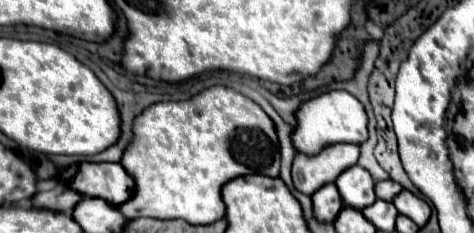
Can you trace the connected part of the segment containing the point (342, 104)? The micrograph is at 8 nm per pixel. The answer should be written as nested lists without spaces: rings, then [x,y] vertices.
[[[330,90],[316,98],[304,100],[296,110],[296,128],[292,132],[294,150],[306,156],[314,156],[328,144],[362,144],[368,138],[368,118],[364,106],[346,90]]]

